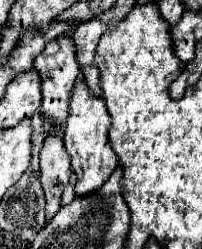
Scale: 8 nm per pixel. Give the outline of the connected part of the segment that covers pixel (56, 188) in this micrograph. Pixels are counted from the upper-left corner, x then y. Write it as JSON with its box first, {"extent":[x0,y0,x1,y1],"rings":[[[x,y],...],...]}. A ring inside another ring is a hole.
{"extent":[40,129,72,219],"rings":[[[52,129],[44,139],[40,151],[40,183],[46,195],[46,217],[52,219],[60,209],[62,189],[68,185],[72,175],[70,155],[62,145],[62,131]]]}

